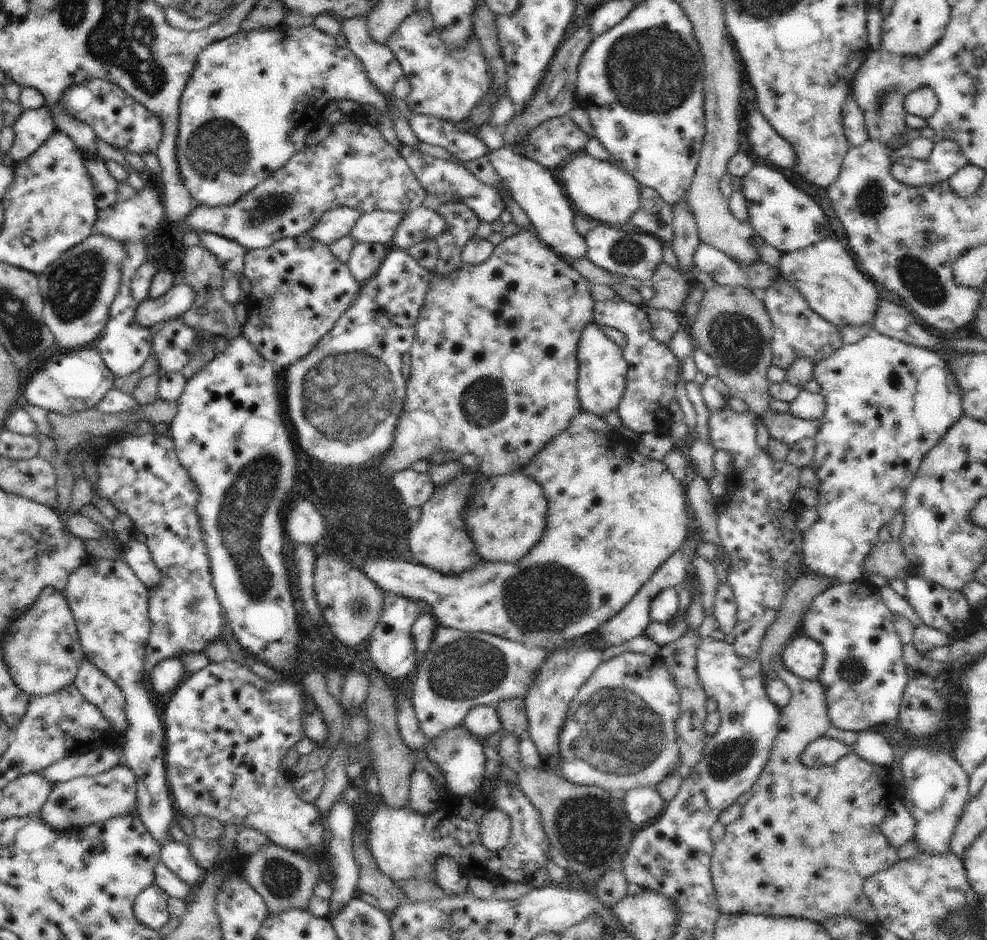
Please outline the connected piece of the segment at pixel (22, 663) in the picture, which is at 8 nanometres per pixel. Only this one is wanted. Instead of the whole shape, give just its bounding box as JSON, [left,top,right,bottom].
[2,587,85,697]

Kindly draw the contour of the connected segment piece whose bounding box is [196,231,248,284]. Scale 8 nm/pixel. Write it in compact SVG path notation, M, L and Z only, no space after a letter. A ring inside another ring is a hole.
M196 231L201 238L201 244L210 252L215 253L217 259L224 265L223 284L233 275L243 272L245 256L248 249L237 243L235 239L217 235L216 233L205 233Z

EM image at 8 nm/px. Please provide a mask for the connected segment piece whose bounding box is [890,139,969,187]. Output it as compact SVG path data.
M940 139L933 148L930 158L919 161L902 157L890 164L892 176L902 184L915 187L933 185L949 180L961 168L969 163L961 146L952 139Z

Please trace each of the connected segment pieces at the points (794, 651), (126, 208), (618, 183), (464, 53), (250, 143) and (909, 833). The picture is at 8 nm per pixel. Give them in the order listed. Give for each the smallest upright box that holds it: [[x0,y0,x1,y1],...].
[[779,632,825,681],[93,186,165,241],[558,152,640,227],[386,11,491,127],[176,24,389,209],[881,798,916,849]]

